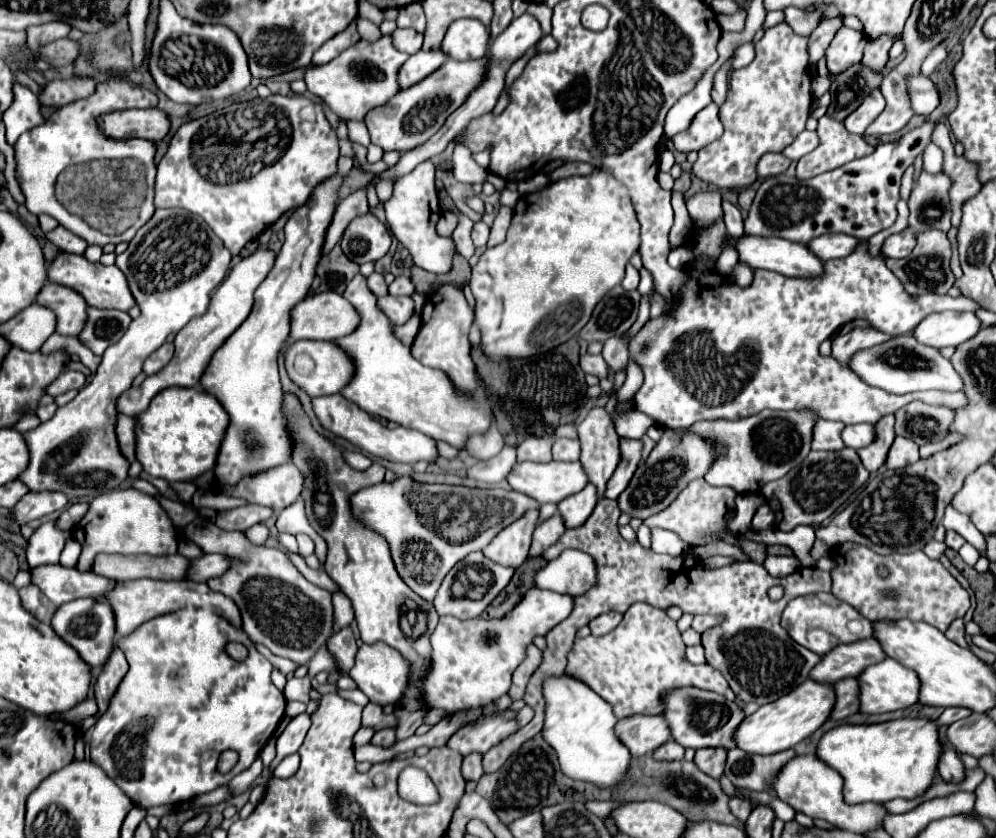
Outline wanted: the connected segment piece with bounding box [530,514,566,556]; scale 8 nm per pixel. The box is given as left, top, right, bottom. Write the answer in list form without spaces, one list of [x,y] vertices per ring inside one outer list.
[[[554,514],[552,518],[540,522],[536,526],[534,538],[532,538],[532,546],[530,546],[530,556],[542,556],[542,552],[552,546],[562,534],[566,532],[564,520],[560,514]]]

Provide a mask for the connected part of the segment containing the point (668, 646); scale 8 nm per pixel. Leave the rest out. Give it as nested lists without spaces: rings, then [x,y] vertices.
[[[634,602],[626,612],[622,622],[604,636],[588,636],[576,638],[574,648],[568,654],[568,674],[584,680],[598,696],[602,696],[614,708],[616,718],[624,718],[630,714],[662,714],[662,694],[668,688],[682,688],[682,686],[696,686],[702,690],[714,690],[728,700],[734,700],[734,692],[728,688],[728,682],[708,664],[690,664],[684,660],[684,642],[676,628],[676,622],[660,608],[654,608],[646,602]]]

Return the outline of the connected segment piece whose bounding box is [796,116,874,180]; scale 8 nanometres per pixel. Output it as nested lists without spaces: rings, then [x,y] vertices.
[[[822,116],[818,122],[818,136],[820,146],[810,152],[808,156],[798,160],[796,176],[798,178],[812,178],[816,174],[834,170],[854,158],[862,158],[874,152],[874,146],[866,144],[862,136],[850,134],[842,122]]]

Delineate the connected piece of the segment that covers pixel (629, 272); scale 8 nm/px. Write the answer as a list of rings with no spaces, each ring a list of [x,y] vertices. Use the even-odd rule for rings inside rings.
[[[628,264],[628,266],[626,266],[626,278],[622,280],[622,286],[628,288],[628,290],[636,290],[636,288],[638,288],[638,282],[640,282],[638,270],[636,270],[632,264]]]

